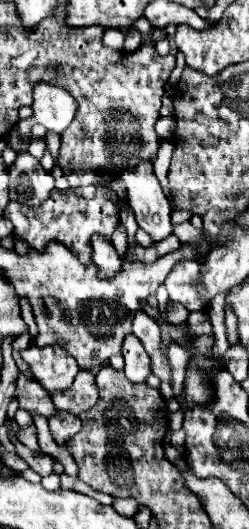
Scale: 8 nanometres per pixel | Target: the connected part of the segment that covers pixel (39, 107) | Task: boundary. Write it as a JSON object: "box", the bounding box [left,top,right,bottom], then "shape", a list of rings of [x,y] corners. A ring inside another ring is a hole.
{"box":[32,82,78,134],"shape":[[[36,82],[32,108],[34,122],[42,124],[46,130],[62,134],[72,122],[78,110],[78,102],[68,94],[66,88],[54,86],[50,82]]]}

